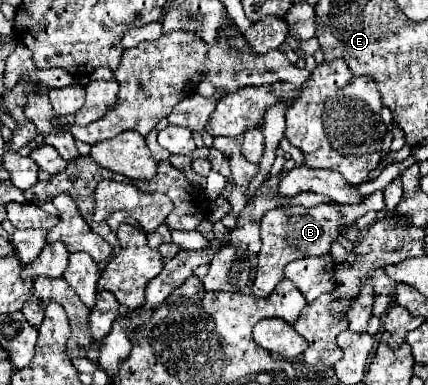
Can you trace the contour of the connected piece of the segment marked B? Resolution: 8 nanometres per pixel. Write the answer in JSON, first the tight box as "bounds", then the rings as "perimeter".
{"bounds":[254,191,384,297],"perimeter":[[[374,191],[358,205],[316,205],[316,207],[280,207],[272,209],[262,217],[260,223],[260,237],[262,237],[262,249],[258,253],[258,275],[254,281],[254,295],[266,297],[274,291],[274,287],[284,277],[284,267],[290,261],[310,257],[310,255],[326,255],[330,249],[330,243],[338,237],[342,225],[354,223],[358,217],[362,217],[368,211],[382,211],[384,209],[384,197],[382,191]]]}

